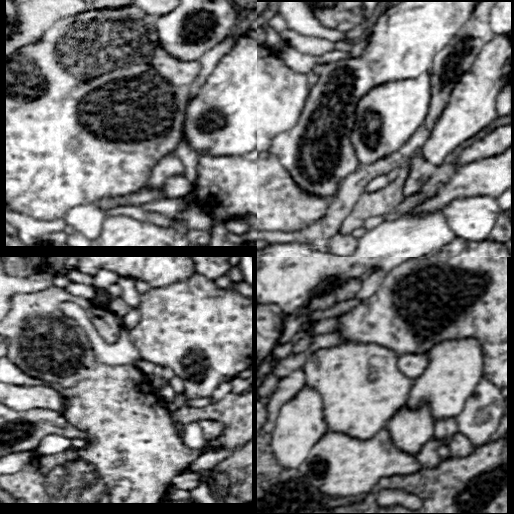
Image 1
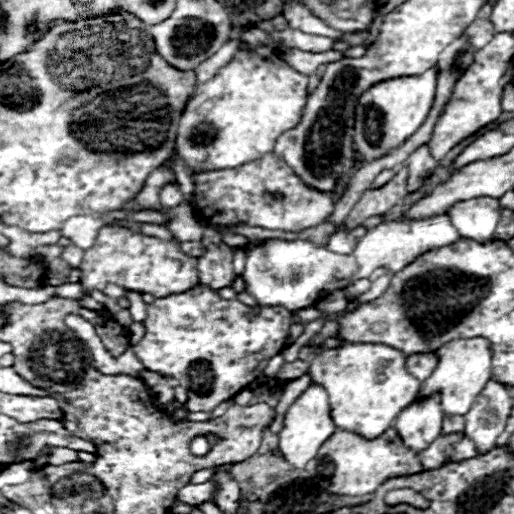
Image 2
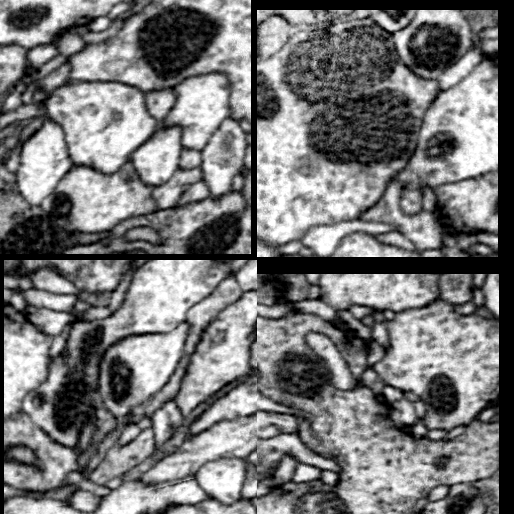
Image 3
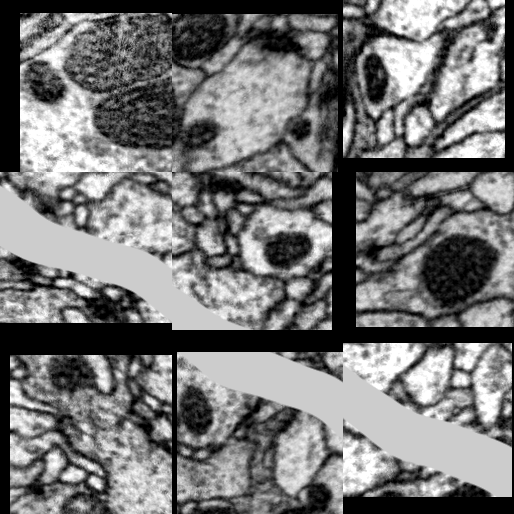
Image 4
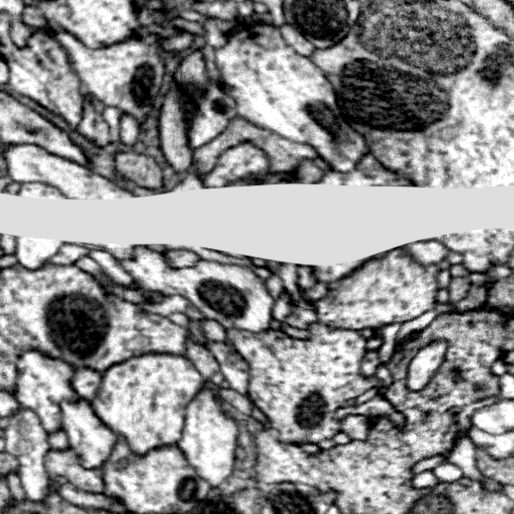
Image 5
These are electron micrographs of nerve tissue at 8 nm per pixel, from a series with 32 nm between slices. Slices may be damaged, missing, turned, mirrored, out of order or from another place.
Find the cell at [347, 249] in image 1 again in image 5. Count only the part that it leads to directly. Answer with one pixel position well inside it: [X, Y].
[177, 259]

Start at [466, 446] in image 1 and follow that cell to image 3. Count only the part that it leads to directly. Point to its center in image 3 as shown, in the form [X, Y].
[200, 191]

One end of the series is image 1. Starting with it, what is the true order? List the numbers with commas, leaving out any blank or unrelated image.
1, 2, 3, 4, 5

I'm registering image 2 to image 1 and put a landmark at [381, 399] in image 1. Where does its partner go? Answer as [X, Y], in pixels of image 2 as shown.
[388, 400]

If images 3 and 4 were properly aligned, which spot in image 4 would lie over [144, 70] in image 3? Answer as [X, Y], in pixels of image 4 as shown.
[427, 299]

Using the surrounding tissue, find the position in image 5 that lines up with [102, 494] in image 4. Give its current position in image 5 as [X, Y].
[417, 488]

